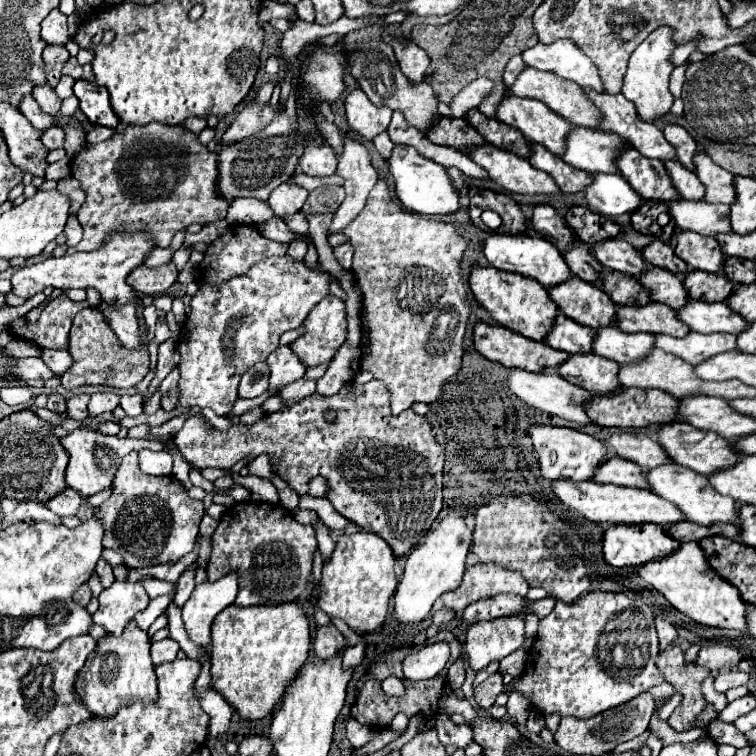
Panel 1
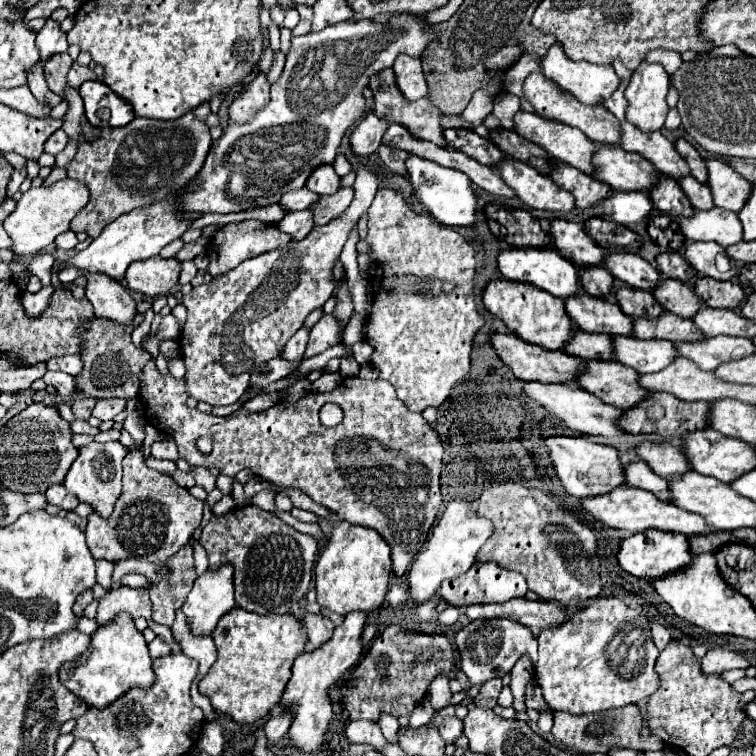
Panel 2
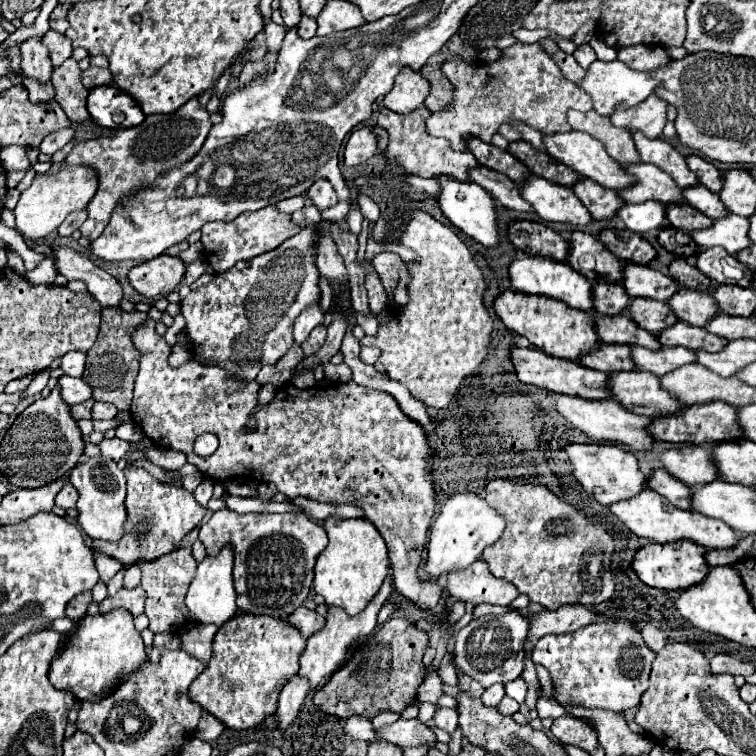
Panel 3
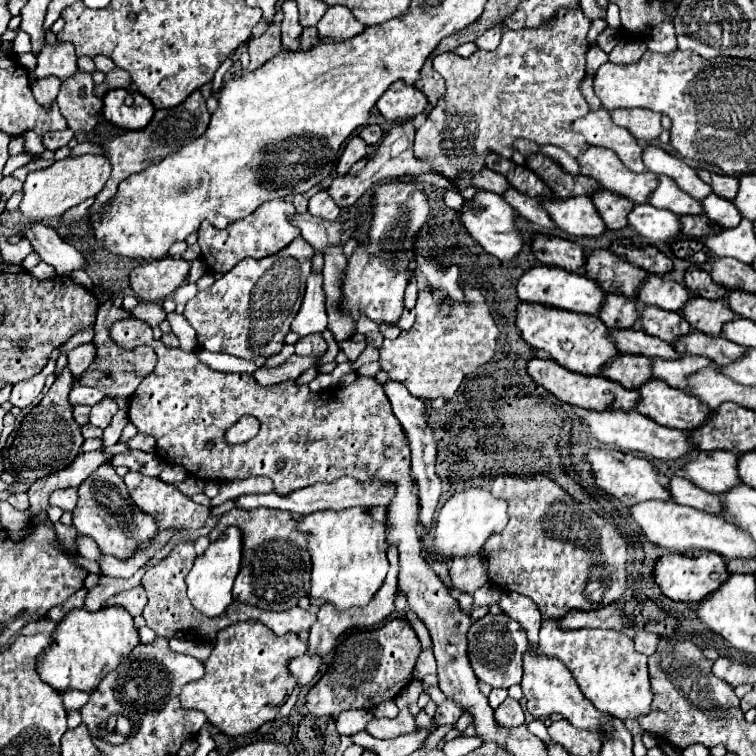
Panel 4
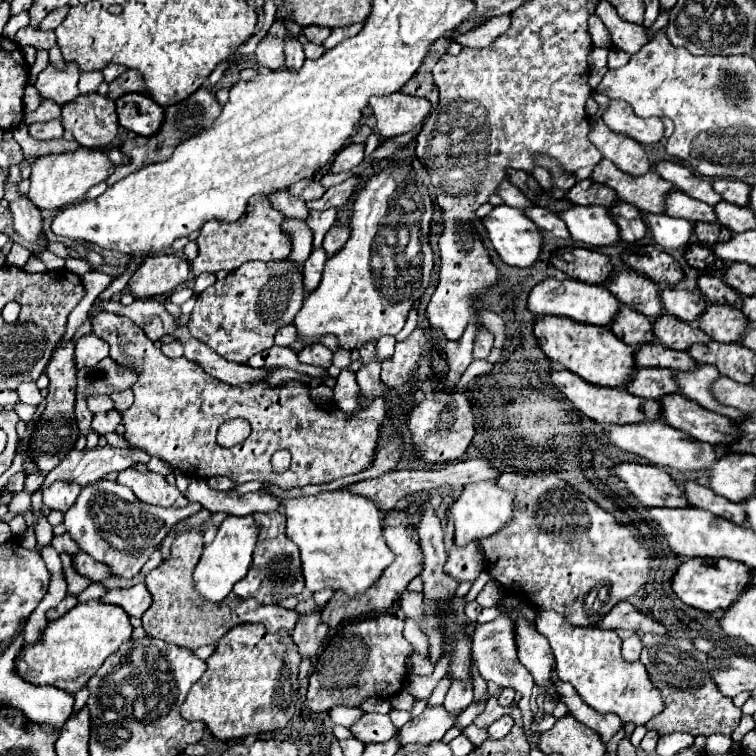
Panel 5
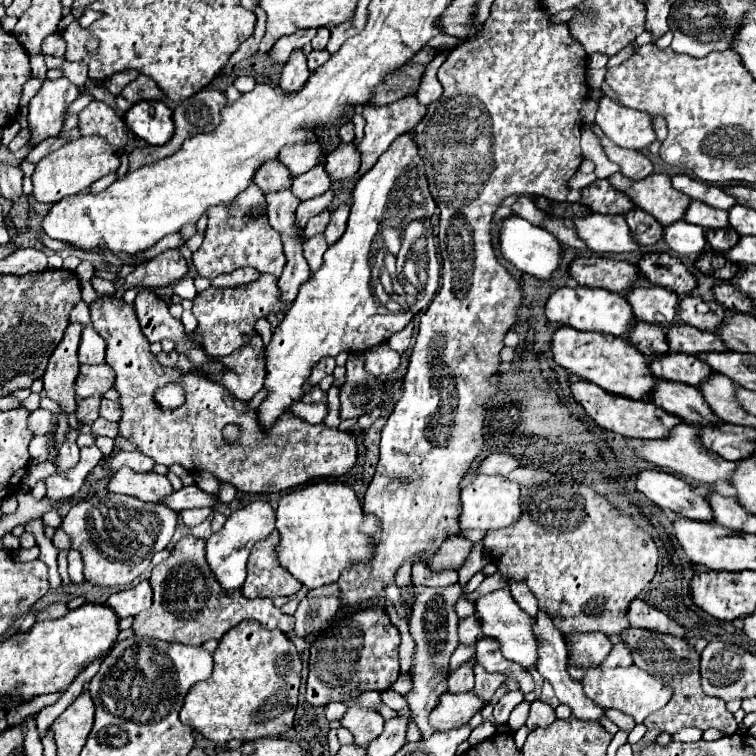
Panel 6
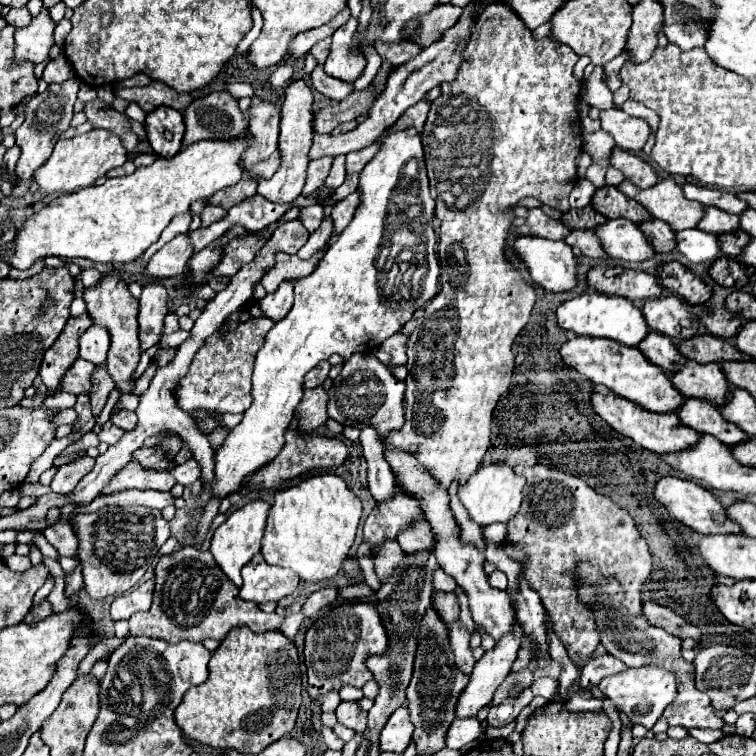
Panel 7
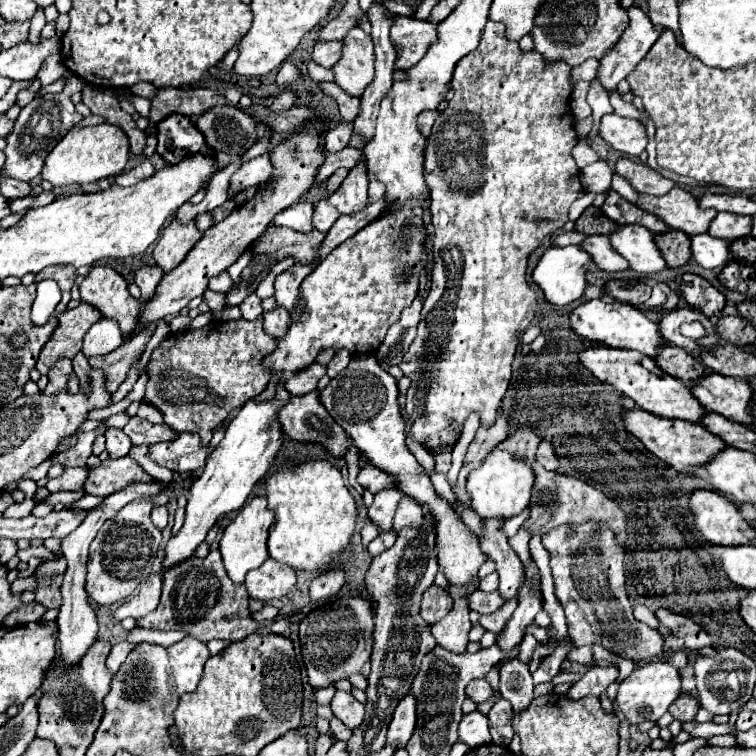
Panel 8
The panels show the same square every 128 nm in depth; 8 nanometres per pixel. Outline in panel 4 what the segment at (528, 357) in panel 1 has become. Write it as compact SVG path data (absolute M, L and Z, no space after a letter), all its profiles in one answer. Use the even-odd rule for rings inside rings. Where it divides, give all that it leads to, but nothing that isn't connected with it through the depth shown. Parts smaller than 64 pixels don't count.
M530 358L528 360L528 376L538 384L544 386L548 392L552 392L562 402L586 408L586 410L608 410L608 408L624 408L634 410L638 402L638 392L620 388L614 380L608 380L604 376L584 376L578 372L572 372L564 366L560 366L556 360L542 360L542 358Z

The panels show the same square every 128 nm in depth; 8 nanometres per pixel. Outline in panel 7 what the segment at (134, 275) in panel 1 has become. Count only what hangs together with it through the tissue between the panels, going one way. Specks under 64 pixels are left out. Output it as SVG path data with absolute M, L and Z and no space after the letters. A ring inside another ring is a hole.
M178 234L174 240L164 244L148 262L144 276L148 278L172 278L184 274L188 260L192 258L192 244L186 234Z

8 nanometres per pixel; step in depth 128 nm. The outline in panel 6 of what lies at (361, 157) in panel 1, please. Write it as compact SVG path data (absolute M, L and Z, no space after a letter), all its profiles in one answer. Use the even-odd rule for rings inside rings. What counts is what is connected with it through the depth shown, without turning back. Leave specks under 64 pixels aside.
M260 274L258 280L232 286L232 288L214 288L196 294L194 298L194 316L198 320L196 334L202 338L202 348L210 356L230 356L232 352L240 350L242 346L252 342L252 336L256 334L256 320L266 318L270 312L288 312L292 304L280 302L280 286L276 276Z

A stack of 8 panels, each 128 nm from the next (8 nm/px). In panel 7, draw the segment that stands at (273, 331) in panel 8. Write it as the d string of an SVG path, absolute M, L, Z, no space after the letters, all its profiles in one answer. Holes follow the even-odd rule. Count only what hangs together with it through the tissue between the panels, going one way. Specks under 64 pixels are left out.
M284 280L284 284L280 284L280 288L278 288L276 292L266 294L266 296L258 302L266 318L282 320L282 318L286 316L286 312L292 308L294 284L296 284L296 280Z

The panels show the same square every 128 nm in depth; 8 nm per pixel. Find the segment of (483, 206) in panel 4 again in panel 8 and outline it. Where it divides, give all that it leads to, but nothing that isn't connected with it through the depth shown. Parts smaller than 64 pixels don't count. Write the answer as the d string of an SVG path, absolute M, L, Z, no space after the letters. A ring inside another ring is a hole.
M550 246L540 256L532 280L544 290L548 302L566 306L584 294L590 262L592 258L580 246Z

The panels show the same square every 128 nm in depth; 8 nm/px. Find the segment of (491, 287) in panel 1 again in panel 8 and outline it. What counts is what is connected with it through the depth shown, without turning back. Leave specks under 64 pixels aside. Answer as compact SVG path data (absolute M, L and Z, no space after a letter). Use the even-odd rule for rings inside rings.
M588 344L586 348L578 352L578 358L582 366L588 372L592 372L600 382L610 384L620 394L632 398L642 410L650 414L656 414L662 418L680 418L680 420L690 420L690 422L698 422L706 414L704 406L696 402L696 398L690 394L686 382L660 370L660 366L650 356L632 352L632 350L608 348L606 344Z

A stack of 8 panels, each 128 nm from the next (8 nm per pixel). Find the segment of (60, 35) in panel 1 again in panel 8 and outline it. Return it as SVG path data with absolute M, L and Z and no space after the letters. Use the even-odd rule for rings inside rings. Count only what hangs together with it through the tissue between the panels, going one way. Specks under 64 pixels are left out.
M72 76L66 80L66 86L60 94L46 94L42 98L36 96L28 106L22 108L18 120L14 122L14 130L6 138L6 142L8 142L8 146L4 148L4 154L6 154L4 172L6 172L6 176L30 182L32 178L36 178L42 172L44 160L50 154L50 150L66 136L66 132L74 124L78 124L82 120L82 116L74 110L74 104L70 100L72 94L82 92L82 88L84 88L84 80L80 80L78 76ZM32 116L40 116L36 124L32 124Z

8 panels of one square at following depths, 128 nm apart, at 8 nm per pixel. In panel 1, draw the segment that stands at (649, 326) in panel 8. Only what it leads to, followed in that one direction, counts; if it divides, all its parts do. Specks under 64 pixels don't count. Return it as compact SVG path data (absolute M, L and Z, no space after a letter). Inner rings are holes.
M492 232L482 240L482 252L484 252L486 260L490 262L490 266L494 266L498 270L516 272L516 274L534 278L546 288L556 286L572 276L560 250L552 242L538 238L538 236L530 236L526 232L522 232L522 234L496 234L496 232Z

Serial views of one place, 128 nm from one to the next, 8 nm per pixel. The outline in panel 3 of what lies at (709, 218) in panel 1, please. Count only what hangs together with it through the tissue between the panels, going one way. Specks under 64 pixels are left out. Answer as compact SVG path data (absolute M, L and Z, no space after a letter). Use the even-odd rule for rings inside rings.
M728 214L720 220L714 220L712 228L704 228L700 232L690 232L690 236L698 248L722 246L732 256L738 250L750 246L748 218L742 218L736 214Z

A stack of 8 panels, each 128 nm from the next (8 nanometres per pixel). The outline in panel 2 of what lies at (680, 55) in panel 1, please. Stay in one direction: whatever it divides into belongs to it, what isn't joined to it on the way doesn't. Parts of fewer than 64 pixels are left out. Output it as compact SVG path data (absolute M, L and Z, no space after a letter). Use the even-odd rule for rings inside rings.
M652 50L646 56L646 60L662 64L670 74L674 74L680 68L680 64L682 64L682 56L676 54L676 52L670 52L670 50Z

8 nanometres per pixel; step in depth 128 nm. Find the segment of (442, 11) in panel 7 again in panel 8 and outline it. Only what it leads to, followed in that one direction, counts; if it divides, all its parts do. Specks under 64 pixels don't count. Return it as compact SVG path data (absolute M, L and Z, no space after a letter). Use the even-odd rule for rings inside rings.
M396 16L390 32L390 40L396 48L396 68L412 68L418 64L428 48L436 44L436 28L430 20L418 20L412 16Z

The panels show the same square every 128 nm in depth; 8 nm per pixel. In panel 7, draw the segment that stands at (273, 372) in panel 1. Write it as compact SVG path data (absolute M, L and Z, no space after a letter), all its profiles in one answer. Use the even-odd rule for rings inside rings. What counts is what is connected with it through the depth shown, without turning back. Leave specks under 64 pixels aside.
M326 214L324 222L320 224L320 228L318 228L316 232L312 232L310 238L308 238L308 242L298 250L298 258L308 260L308 258L312 258L314 254L322 252L322 250L328 246L332 234L334 234L334 230L332 230L332 218L330 218L330 214Z

